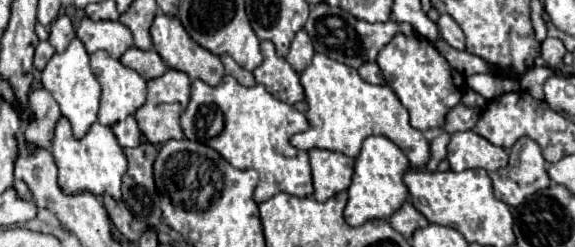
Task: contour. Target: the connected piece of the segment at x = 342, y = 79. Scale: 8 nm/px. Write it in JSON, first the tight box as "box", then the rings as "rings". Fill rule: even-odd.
{"box":[291,54,431,168],"rings":[[[315,54],[311,66],[301,72],[301,84],[305,88],[305,100],[309,104],[307,120],[309,130],[303,134],[295,134],[291,144],[299,150],[323,148],[341,152],[345,156],[357,158],[361,150],[361,142],[369,136],[385,136],[395,142],[401,152],[409,158],[409,162],[417,168],[425,168],[431,158],[429,142],[425,140],[421,130],[415,130],[409,124],[409,112],[399,102],[395,92],[389,86],[375,86],[357,74],[355,68],[345,66],[337,60],[327,58],[325,54]]]}

